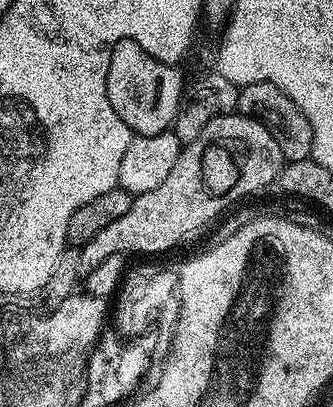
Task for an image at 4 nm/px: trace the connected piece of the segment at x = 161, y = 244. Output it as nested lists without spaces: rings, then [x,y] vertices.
[[[240,114],[211,118],[211,122],[203,126],[203,134],[199,134],[195,142],[182,147],[171,174],[167,174],[166,180],[160,186],[155,186],[155,190],[147,190],[147,194],[142,196],[134,196],[127,214],[120,215],[115,222],[108,223],[103,230],[99,230],[89,242],[79,248],[78,273],[84,274],[95,270],[95,266],[111,258],[111,254],[165,252],[168,248],[178,247],[181,244],[181,237],[192,237],[191,229],[197,230],[198,224],[202,224],[202,221],[207,222],[213,213],[221,216],[230,206],[252,197],[252,192],[261,192],[269,183],[272,185],[282,167],[283,157],[279,150],[279,142],[275,142],[267,126]]]

